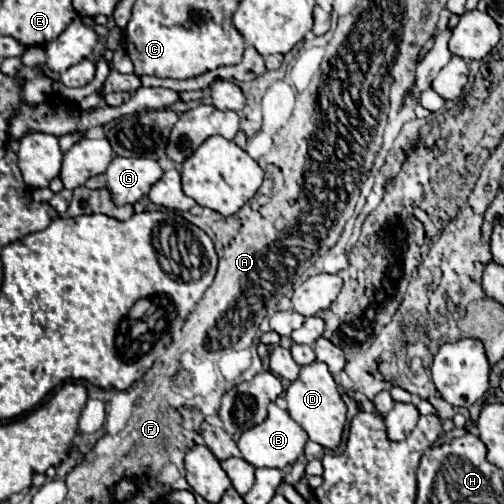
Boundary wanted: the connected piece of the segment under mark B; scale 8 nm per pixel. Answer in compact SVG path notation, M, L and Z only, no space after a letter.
M276 404L268 406L268 418L262 424L256 424L254 428L246 430L240 440L238 448L242 452L242 458L250 462L256 468L286 468L288 464L294 464L302 454L304 446L308 442L308 434L290 418L290 414Z

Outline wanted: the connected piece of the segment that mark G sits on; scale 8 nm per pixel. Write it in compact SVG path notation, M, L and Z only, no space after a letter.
M114 158L106 170L108 190L116 206L134 204L148 194L152 184L162 178L162 168L148 158Z

